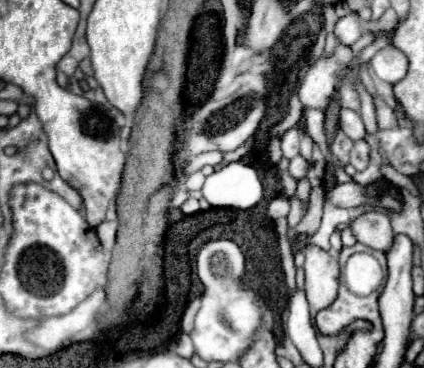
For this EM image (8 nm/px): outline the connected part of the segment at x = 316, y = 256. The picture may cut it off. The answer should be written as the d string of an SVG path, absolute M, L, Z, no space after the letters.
M307 244L303 248L305 252L305 292L311 306L311 318L317 316L317 312L329 308L337 298L337 286L339 286L339 264L337 260L321 250L315 244Z

